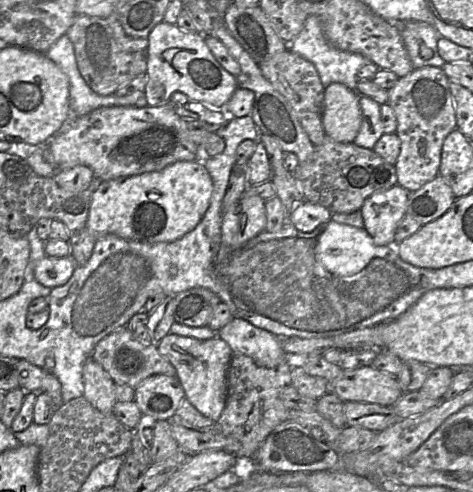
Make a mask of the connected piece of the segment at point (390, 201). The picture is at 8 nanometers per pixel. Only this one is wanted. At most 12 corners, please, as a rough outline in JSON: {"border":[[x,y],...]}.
{"border":[[399,185],[367,197],[364,229],[377,246],[395,245],[409,193]]}

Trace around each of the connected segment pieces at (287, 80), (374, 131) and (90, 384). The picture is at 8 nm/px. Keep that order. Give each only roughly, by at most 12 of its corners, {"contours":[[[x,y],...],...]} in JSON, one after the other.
{"contours":[[[290,48],[258,65],[321,145],[324,87]],[[359,96],[361,124],[353,143],[373,149],[384,134],[380,105]],[[90,356],[83,367],[83,396],[113,413],[115,383]]]}

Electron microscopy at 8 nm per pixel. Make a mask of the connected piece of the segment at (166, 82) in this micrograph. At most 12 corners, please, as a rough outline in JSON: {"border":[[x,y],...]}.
{"border":[[158,23],[147,106],[174,92],[224,109],[239,88],[198,32]]}

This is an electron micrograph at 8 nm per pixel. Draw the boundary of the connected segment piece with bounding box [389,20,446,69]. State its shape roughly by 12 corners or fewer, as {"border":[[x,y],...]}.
{"border":[[389,21],[413,69],[442,68],[441,35],[423,21]]}

